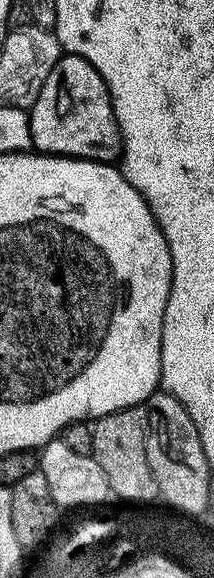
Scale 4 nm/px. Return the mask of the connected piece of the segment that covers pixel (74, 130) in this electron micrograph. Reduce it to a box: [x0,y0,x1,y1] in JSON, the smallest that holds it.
[28,53,121,163]

